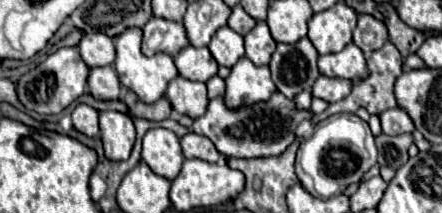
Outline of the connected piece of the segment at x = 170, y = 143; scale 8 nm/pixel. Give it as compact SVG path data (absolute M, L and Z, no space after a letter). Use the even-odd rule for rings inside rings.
M151 128L143 136L143 160L155 174L173 180L185 160L175 132L167 128Z

